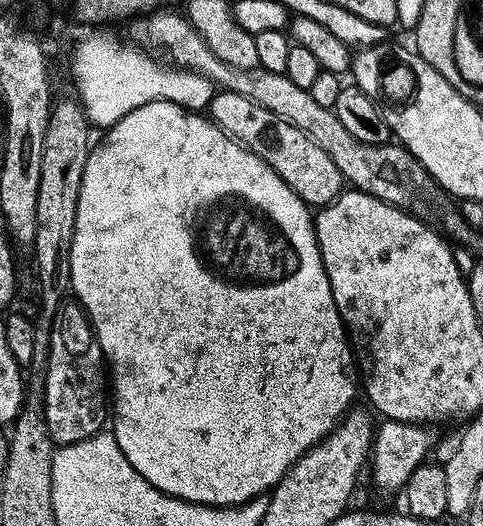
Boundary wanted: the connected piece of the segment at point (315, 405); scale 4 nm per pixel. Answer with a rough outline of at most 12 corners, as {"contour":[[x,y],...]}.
{"contour":[[152,102],[84,170],[112,435],[237,508],[360,396],[315,217]]}

